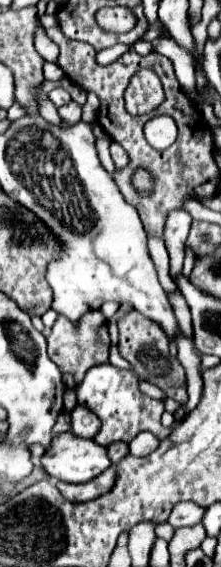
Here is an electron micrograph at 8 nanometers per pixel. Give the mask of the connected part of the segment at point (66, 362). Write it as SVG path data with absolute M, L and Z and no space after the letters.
M100 310L89 311L79 321L67 321L67 317L59 315L49 337L47 337L47 343L49 343L51 361L55 365L59 365L61 373L71 373L75 379L75 387L71 389L71 395L65 395L65 411L69 413L75 409L75 399L77 399L75 391L77 391L77 385L83 381L85 371L97 363L107 363L109 345L111 345L109 343L108 321Z

